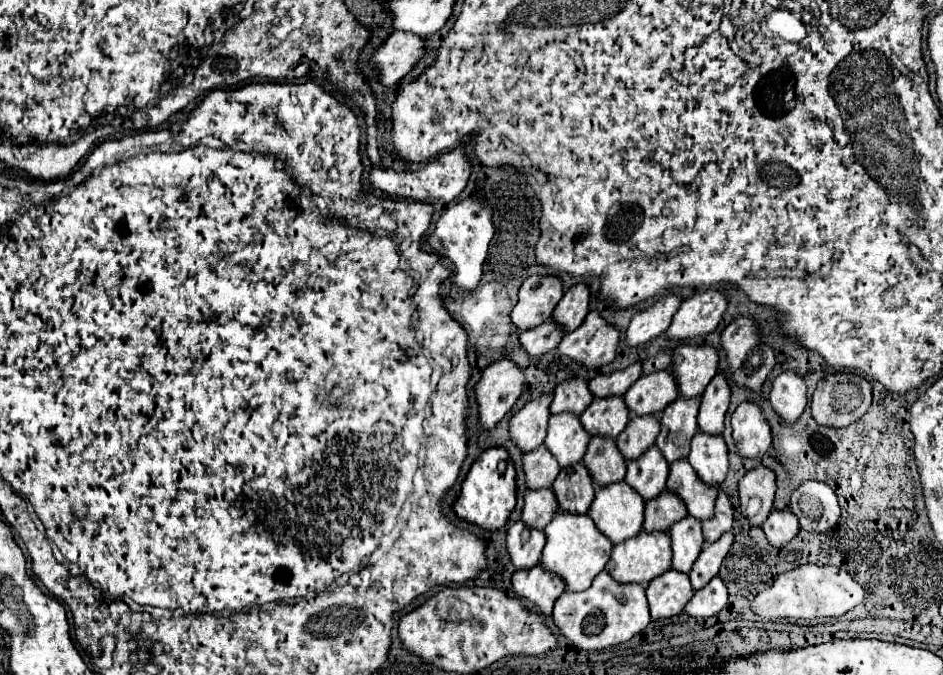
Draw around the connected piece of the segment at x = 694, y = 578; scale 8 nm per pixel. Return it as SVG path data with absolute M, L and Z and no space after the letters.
M728 531L718 541L714 541L712 545L706 545L702 549L702 553L698 555L698 559L690 571L690 581L692 581L694 589L702 589L718 573L722 559L730 551L732 541L734 541L734 535L732 535L732 531Z

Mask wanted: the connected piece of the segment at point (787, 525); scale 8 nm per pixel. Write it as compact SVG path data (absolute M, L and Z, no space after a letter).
M772 509L768 519L762 525L768 543L772 547L784 547L786 543L790 543L796 535L798 535L798 519L792 511L776 511Z

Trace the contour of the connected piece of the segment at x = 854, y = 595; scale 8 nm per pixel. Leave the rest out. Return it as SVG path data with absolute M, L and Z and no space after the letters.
M804 563L788 573L778 575L774 585L758 593L752 601L752 611L766 619L816 619L816 617L838 617L854 609L856 605L872 597L870 589L854 581L844 569L834 565Z

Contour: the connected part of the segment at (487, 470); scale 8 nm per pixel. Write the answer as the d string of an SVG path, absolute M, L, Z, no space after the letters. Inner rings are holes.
M492 447L486 449L470 467L466 479L462 481L462 489L460 489L460 497L454 501L452 509L454 513L468 521L474 523L486 531L496 531L500 527L506 525L514 505L516 505L516 479L514 479L514 465L506 453L506 449L502 447ZM506 461L506 471L500 475L498 473L498 463Z

